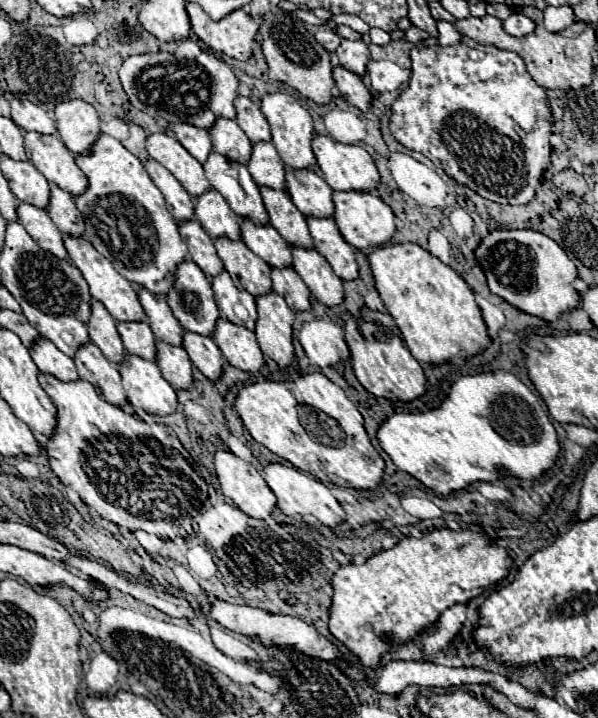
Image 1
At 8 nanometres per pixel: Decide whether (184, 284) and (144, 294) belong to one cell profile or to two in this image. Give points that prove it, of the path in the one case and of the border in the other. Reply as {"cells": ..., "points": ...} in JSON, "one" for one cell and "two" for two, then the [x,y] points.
{"cells":"two","points":[[165,295],[165,300],[167,300],[169,308],[171,308],[171,310],[173,311],[173,316],[177,318],[179,324],[181,324],[184,331]]}

